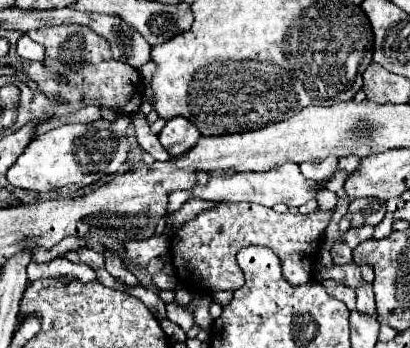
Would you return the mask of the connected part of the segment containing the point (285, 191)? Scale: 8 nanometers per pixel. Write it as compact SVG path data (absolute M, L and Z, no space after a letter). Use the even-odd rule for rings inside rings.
M282 163L276 165L268 171L244 171L244 173L232 173L232 175L210 175L206 185L196 183L192 189L188 191L172 191L170 193L170 213L178 211L188 199L206 199L206 201L226 201L226 203L238 203L238 201L252 201L252 203L260 203L266 207L272 207L276 203L286 203L288 207L300 207L306 201L314 199L314 187L324 187L326 181L316 183L316 181L308 181L304 179L304 175L300 173L296 163Z

